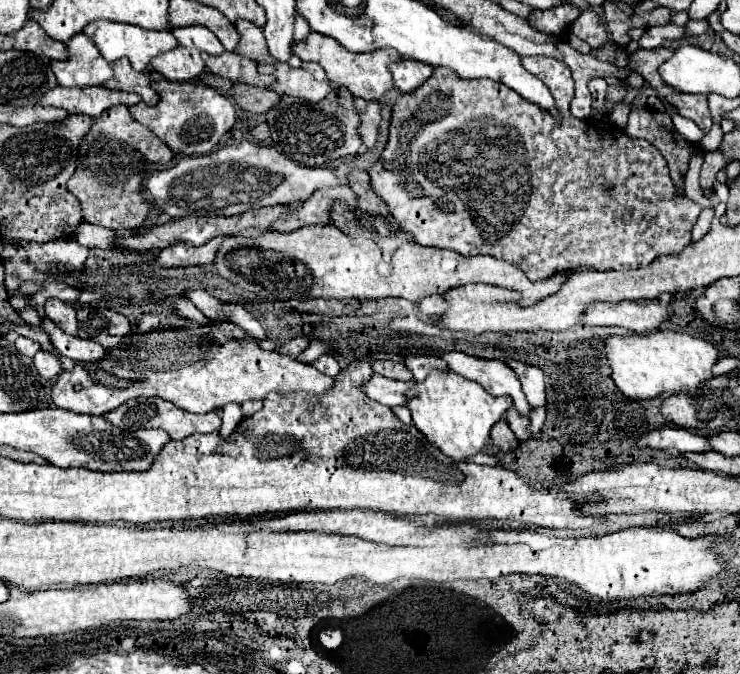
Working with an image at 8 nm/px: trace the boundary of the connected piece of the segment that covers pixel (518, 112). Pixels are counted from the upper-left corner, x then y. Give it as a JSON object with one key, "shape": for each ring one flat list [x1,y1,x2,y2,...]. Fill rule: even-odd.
{"shape":[[524,56,522,66,536,74,552,92,556,110,560,118,554,118,548,110,538,110,536,104,520,98,514,90,510,90,504,84,480,78,480,80,464,80,454,76,454,70,438,66,434,68,430,80,422,84,418,90,410,94,400,94,396,98,396,104,392,106,392,118,390,118,390,134,388,144,384,152,380,154,378,162,368,170,370,186,372,190,382,198,394,220,400,224,402,232,410,234,410,240,420,246,434,246,434,248,448,248,454,252,460,252,462,256,470,256,468,252,480,252,490,254,494,258,520,264,522,270,530,280,544,280,560,270,578,270,578,268,594,268,594,270,634,270,648,266,654,258,660,258,664,254,676,254,684,250,692,242,692,226,696,224,702,208,696,202,690,202,684,196,678,196,678,190,668,174,668,164,660,150,652,146,646,140,634,140,626,136,624,130,618,128,618,132,612,128,610,122,602,120,602,126,594,118,578,120,570,114,570,100,574,96,574,82,570,76,570,68,556,58,550,56],[466,244,470,244,476,250,466,250]]}

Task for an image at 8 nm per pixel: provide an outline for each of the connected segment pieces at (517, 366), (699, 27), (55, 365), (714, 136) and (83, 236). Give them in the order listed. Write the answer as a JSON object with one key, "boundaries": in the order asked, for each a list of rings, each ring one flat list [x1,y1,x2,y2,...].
{"boundaries":[[[506,360,506,364,518,374,522,390,532,406,546,406,546,392,544,392,544,374,536,366,528,366,518,360]],[[688,20,684,24,684,34,686,34,686,38,700,36,706,32,706,28,708,28,708,20]],[[40,350,34,356,34,366,36,366,36,370,40,372,42,378,54,378,54,376,58,376,62,372,60,356,56,356,52,352,44,352,44,350]],[[714,124,714,126,712,126,712,130,710,130,710,132,708,132,708,134,702,138,700,146,702,146,706,152,712,152,712,150,716,150,716,148,720,146,722,136,724,136,724,132,722,132,720,124]],[[82,222,76,230,76,240,84,244,86,248,102,248,102,250,114,250,114,230,104,226,94,226,88,222]]]}

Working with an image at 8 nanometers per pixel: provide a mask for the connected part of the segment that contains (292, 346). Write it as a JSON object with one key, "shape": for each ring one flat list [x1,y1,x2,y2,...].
{"shape":[[298,336,298,338,290,340,288,344,280,346,278,352,280,352,280,354,286,354,286,356,290,356,290,358,296,358,298,354,302,354,302,352,308,348,308,344,310,344,310,338,306,338,306,336]]}

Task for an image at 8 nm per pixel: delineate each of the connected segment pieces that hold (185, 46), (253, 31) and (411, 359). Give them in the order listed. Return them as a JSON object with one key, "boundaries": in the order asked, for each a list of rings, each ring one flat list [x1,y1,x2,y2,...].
{"boundaries":[[[186,26,172,30,178,46,166,54,158,54,152,58,150,66,160,72,168,80,186,82,196,78,206,70,202,62,202,52,206,54,222,54,224,46,218,42,216,34,206,30,204,26]],[[236,20,234,26,240,34,240,44,234,50,236,54,252,58,258,64,274,64,274,58,270,58,270,54,266,50,266,40,264,40,262,28,258,28,246,20]],[[412,354,412,356,404,356,404,364,410,368,410,372,414,374,414,380,416,382,422,382,424,378,426,378,426,374,430,374,430,370,432,368,436,368,436,370,448,370,448,366,446,366,446,362,442,362,438,356,416,356,416,354]]]}

